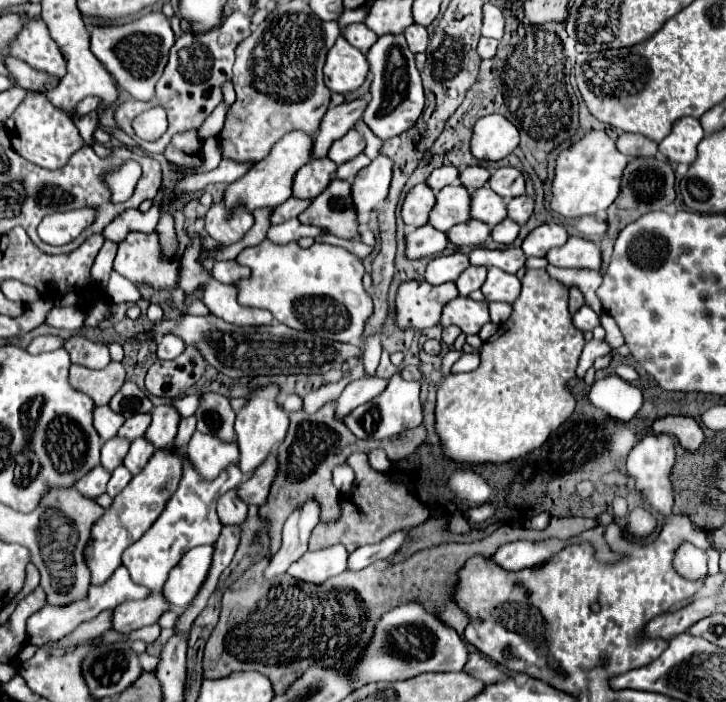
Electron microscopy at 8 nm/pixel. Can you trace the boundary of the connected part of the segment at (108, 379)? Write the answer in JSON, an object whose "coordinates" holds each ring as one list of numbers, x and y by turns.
{"coordinates":[[111,361,103,369,71,365,69,383,73,389,89,395,95,401,95,405,107,405,111,397,125,383,125,369,123,363,115,363,115,361]]}

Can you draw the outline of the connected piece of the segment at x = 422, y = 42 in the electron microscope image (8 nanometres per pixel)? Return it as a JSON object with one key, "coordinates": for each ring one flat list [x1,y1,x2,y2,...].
{"coordinates":[[413,23,411,27,407,27,405,39,407,39,407,45,409,45,411,53,425,53,427,43,429,43,429,35,427,35,425,27,419,27,419,25]]}

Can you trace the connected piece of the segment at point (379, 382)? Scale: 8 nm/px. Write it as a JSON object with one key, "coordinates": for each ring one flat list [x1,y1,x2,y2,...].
{"coordinates":[[363,377,357,381,351,381,343,393,337,399,337,409,335,409,335,419,337,421,345,421,345,417,359,405,367,403,367,399,373,399,375,395,379,395,379,391,383,391,383,387,387,385,385,379,379,377]]}

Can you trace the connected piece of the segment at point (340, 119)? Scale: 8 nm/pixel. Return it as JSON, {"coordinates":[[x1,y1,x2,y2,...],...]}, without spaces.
{"coordinates":[[357,97,353,101,345,101,333,109,329,109,321,121,321,129,315,135,315,151,313,157,325,157,331,143,343,137,353,125,361,119,363,111,367,109,367,99]]}

